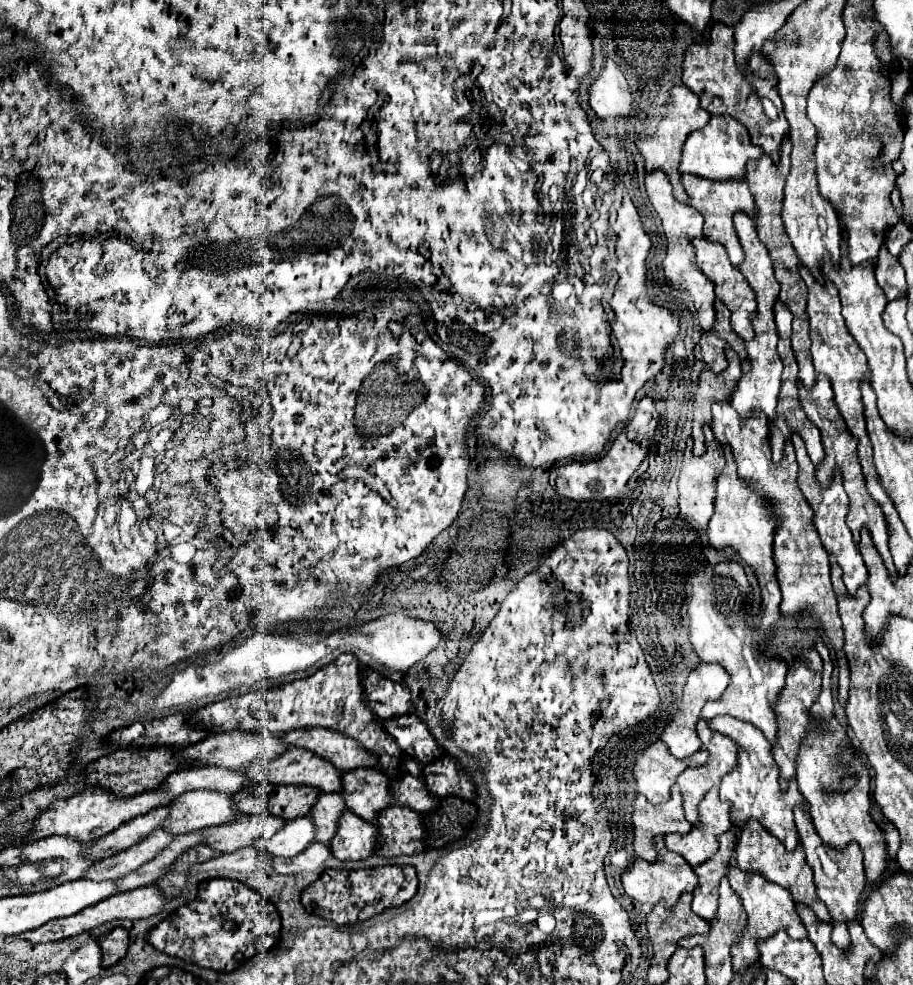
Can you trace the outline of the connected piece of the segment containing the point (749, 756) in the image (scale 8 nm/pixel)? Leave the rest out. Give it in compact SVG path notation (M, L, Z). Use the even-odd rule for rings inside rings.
M723 715L723 717L711 719L711 727L715 731L731 737L739 745L737 769L733 769L731 773L727 773L721 779L721 789L719 789L721 801L731 803L731 821L735 825L743 827L747 823L747 819L759 819L759 823L769 833L773 833L787 849L795 849L799 835L797 835L797 829L795 829L795 823L793 823L793 807L803 801L801 791L797 789L795 777L791 777L789 787L785 791L781 791L779 767L777 767L777 763L771 755L771 745L765 739L765 735L761 733L761 729L757 729L755 725L749 725L745 721L735 719L735 717Z

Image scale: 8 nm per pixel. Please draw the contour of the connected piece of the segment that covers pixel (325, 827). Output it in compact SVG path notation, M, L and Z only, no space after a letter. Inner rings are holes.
M321 793L317 797L317 805L313 805L313 809L309 811L309 815L313 817L315 825L317 825L317 839L321 843L329 843L337 831L337 823L341 813L345 811L345 801L341 797L341 793Z

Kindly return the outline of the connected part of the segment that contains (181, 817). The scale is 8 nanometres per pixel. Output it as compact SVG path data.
M189 791L185 795L179 795L173 799L169 811L171 813L161 829L169 829L169 833L175 835L223 825L239 815L235 811L231 795L215 791Z

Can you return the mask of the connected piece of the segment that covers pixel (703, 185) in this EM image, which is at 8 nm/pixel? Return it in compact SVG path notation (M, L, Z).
M685 173L681 175L681 183L687 191L687 205L695 207L703 217L705 217L705 225L703 225L703 237L715 243L721 243L727 249L727 255L731 259L731 263L735 267L741 265L743 261L743 249L739 245L739 237L735 233L733 227L733 215L737 211L745 211L751 217L755 215L755 207L753 207L753 195L749 193L749 185L745 185L745 181L712 181L697 175Z

